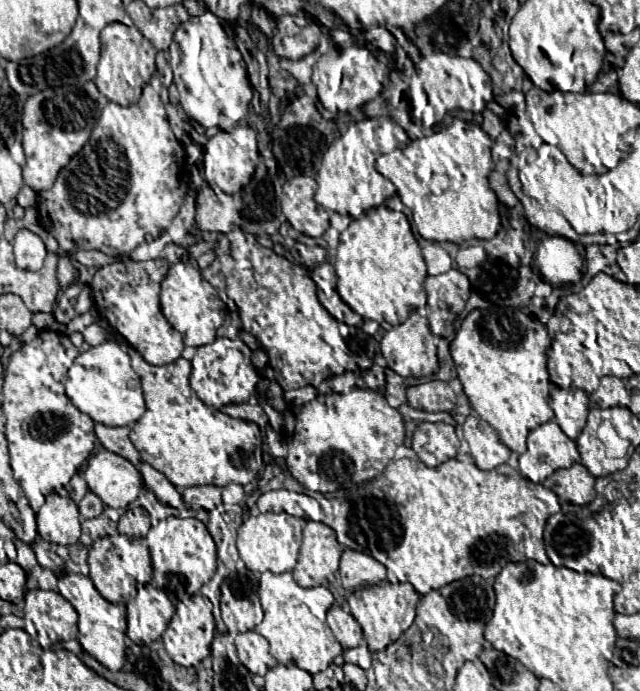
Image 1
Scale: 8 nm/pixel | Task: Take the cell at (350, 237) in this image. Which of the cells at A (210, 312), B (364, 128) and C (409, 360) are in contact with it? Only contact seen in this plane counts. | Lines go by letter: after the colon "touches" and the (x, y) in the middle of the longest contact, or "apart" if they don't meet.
A: apart
B: touches (368, 210)
C: touches (407, 317)

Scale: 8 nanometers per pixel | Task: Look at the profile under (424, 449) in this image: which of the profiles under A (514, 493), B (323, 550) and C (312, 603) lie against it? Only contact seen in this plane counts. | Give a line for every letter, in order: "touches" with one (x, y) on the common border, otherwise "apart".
A: touches (438, 464)
B: apart
C: apart

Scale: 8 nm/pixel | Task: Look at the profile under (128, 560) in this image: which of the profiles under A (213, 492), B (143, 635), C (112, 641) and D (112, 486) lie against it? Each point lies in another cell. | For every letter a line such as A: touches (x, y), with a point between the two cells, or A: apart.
A: apart
B: touches (137, 590)
C: touches (101, 594)
D: apart

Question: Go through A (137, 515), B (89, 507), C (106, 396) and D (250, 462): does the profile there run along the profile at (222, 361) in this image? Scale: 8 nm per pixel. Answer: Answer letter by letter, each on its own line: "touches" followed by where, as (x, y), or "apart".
A: apart
B: apart
C: apart
D: touches (195, 392)

